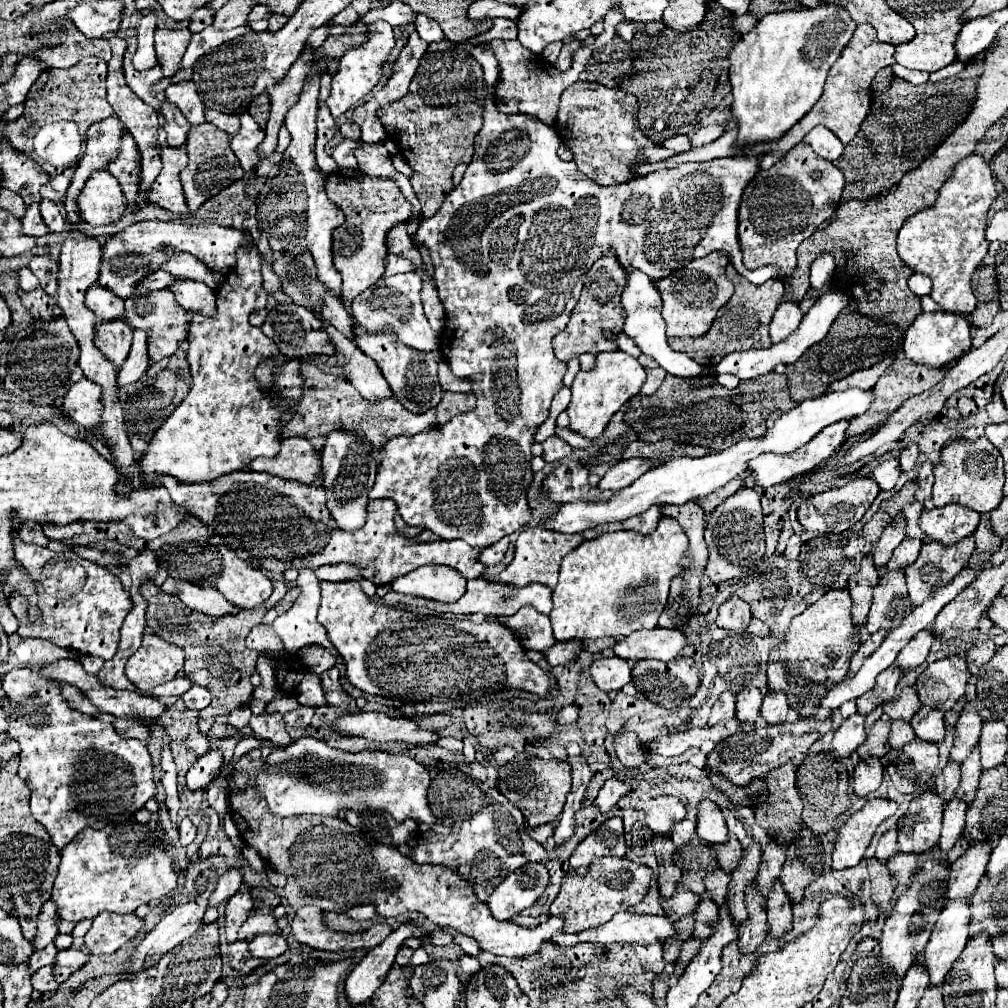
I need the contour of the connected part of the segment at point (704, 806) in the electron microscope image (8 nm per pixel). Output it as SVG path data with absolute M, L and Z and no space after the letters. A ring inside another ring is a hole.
M702 801L698 805L698 821L696 821L696 833L702 841L716 845L728 839L728 827L722 811L712 801Z

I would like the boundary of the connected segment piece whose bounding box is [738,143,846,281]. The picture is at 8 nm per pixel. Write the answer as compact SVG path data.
M798 143L792 147L782 161L772 165L768 171L760 171L752 183L746 187L740 203L740 247L744 253L744 265L748 269L758 269L762 265L774 265L780 269L784 281L792 277L796 269L796 247L810 237L828 217L834 215L844 189L844 173L826 159L820 159L808 143Z

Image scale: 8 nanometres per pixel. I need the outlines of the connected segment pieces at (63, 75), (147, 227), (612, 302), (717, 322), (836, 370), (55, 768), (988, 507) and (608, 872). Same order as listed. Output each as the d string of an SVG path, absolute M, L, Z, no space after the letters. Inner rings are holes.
M84 57L80 63L76 63L74 67L68 69L46 69L30 87L28 97L24 101L24 115L18 117L16 121L8 121L4 135L10 139L10 143L14 145L14 149L24 151L26 155L30 155L34 161L38 161L42 165L42 169L50 175L61 174L69 167L54 167L50 163L46 163L44 159L38 157L38 153L34 151L34 135L42 125L48 123L56 123L56 121L74 121L78 127L78 133L82 135L82 149L80 149L80 160L83 154L84 142L86 140L86 131L88 125L98 123L106 117L110 117L114 111L110 107L110 103L106 101L106 61L98 59L98 57Z
M144 221L126 227L124 231L112 235L102 247L102 267L98 283L102 287L112 289L118 297L126 299L134 291L134 285L146 277L148 273L156 271L162 263L164 249L172 247L178 251L192 253L198 261L208 265L208 269L226 273L236 263L236 249L244 243L244 233L234 227L222 225L186 225L180 221Z
M608 249L608 253L604 253L584 275L584 289L582 295L572 311L572 317L566 325L564 331L560 331L554 339L552 339L552 347L554 353L560 361L568 361L572 357L578 357L580 353L600 353L600 351L616 351L616 343L606 339L602 335L602 329L610 329L612 333L620 333L622 325L624 325L624 309L620 305L620 295L622 289L626 285L624 281L624 269L618 263L616 255L612 253L612 249Z
M732 265L726 267L726 277L736 285L736 291L734 291L732 299L718 309L718 315L716 315L710 331L698 339L678 339L678 337L668 339L668 345L674 351L682 351L688 357L692 357L696 363L702 363L706 367L718 365L722 357L726 357L728 353L734 353L734 351L770 347L772 341L770 341L768 325L772 321L778 301L784 295L784 283L778 279L768 279L762 285L754 285L746 277L736 273L736 269Z
M850 301L848 307L834 319L828 335L820 343L812 345L796 363L786 365L790 397L796 403L820 397L834 379L842 379L856 369L872 367L882 359L896 359L896 355L902 353L902 341L904 331L896 327L896 323L878 317L864 317L856 313L856 303Z
M12 669L6 673L2 677L2 691L10 699L8 735L20 745L18 777L30 787L30 811L34 819L46 827L58 849L70 843L84 827L104 829L110 823L126 821L154 797L156 783L152 775L152 757L142 741L126 739L114 731L112 723L70 709L60 695L60 685L40 677L32 669Z
M956 439L948 443L940 453L940 463L934 467L934 487L932 501L936 507L944 507L948 503L958 503L978 513L990 513L1002 501L1002 485L1004 485L1004 461L998 449L988 439Z
M604 857L596 859L588 871L588 875L568 875L564 877L562 889L554 903L550 905L550 915L564 919L564 931L580 933L590 927L598 927L606 923L614 913L628 911L644 901L650 889L652 869L646 865L636 865L630 859L622 857Z

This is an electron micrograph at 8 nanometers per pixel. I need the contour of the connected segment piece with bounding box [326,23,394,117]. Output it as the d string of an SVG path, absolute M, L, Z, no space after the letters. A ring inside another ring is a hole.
M372 23L368 29L368 41L364 41L364 45L356 45L344 51L344 57L340 59L340 69L332 77L332 91L326 101L332 117L340 117L342 113L346 113L378 83L382 75L382 63L388 59L388 53L392 47L394 47L392 27L388 23Z

